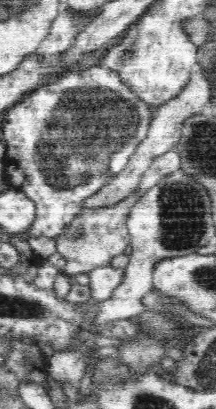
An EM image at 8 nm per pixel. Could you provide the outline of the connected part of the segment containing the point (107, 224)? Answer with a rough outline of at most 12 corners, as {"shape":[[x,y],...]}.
{"shape":[[140,197],[82,209],[55,239],[73,278],[109,265],[131,243]]}

